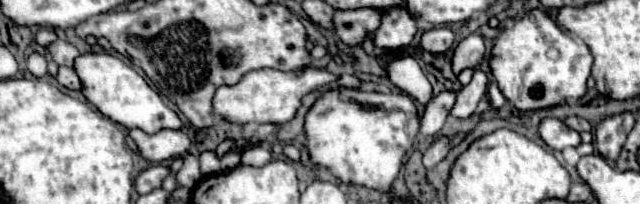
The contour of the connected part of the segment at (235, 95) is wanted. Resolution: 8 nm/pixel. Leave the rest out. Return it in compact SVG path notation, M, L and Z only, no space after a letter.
M304 67L296 71L274 71L274 69L258 69L246 73L234 87L220 87L214 95L214 111L226 117L232 123L288 123L296 111L302 107L302 97L322 89L328 83L338 81L338 75L316 69Z

